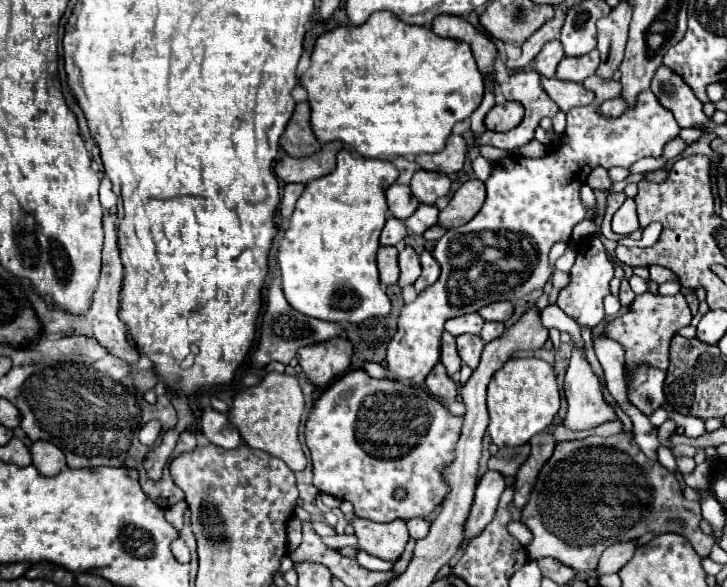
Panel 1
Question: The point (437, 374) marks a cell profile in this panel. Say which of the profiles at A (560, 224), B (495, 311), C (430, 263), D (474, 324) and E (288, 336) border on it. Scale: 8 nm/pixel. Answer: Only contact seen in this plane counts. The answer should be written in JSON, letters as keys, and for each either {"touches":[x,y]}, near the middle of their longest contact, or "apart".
{"A":{"touches":[429,373]},"B":"apart","C":"apart","D":"apart","E":"apart"}

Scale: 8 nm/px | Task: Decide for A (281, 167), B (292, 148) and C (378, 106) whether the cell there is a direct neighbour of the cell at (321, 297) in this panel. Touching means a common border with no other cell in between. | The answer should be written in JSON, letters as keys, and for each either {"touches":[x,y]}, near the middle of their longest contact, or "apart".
{"A":{"touches":[327,173]},"B":"apart","C":{"touches":[369,157]}}

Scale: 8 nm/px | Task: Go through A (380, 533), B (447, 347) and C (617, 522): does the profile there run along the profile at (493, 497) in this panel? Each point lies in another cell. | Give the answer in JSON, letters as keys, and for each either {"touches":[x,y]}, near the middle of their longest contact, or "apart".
{"A":"apart","B":"apart","C":"apart"}

